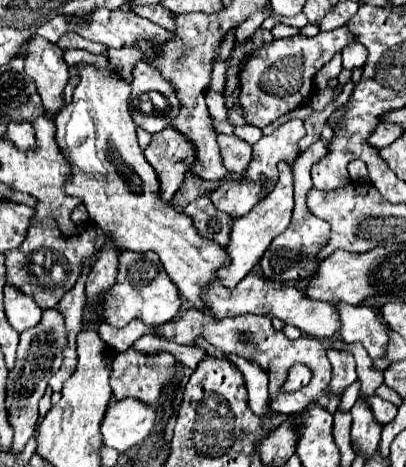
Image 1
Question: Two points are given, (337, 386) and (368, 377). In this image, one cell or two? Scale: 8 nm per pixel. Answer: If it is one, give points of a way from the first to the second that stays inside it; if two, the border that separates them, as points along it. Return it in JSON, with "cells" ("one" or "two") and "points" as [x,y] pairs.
{"cells":"two","points":[[329,347],[331,349],[346,351],[352,354],[356,363],[357,379]]}

